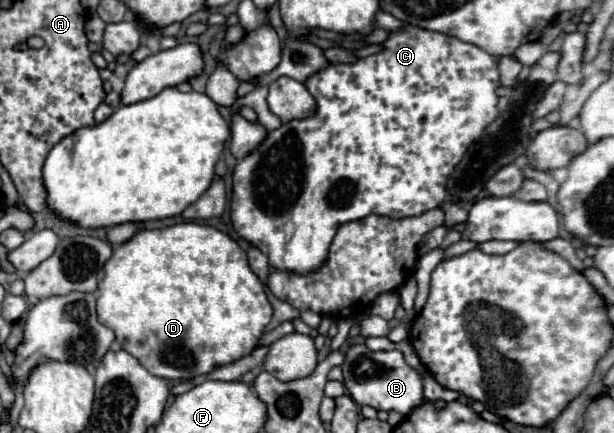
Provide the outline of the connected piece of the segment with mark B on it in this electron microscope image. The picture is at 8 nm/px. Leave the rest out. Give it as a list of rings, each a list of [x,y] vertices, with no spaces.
[[[354,344],[346,352],[346,360],[342,364],[344,386],[348,388],[352,400],[360,406],[372,406],[376,410],[396,410],[404,416],[410,414],[412,408],[418,408],[424,400],[422,396],[422,378],[416,370],[412,370],[400,350],[380,350],[374,352],[364,344]]]

